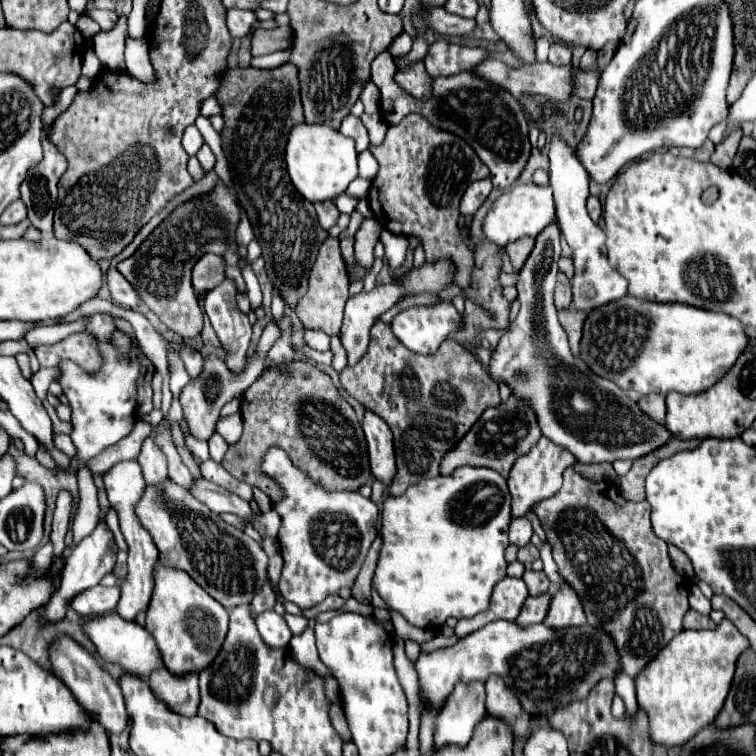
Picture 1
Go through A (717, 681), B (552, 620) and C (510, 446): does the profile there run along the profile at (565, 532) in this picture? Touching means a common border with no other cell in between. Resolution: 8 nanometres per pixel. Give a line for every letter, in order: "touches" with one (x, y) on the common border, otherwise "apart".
A: touches (657, 654)
B: touches (579, 600)
C: apart

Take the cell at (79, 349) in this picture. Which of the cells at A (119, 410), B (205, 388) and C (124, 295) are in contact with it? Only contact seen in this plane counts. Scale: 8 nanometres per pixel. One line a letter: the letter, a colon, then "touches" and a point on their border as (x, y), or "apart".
A: touches (79, 365)
B: apart
C: apart

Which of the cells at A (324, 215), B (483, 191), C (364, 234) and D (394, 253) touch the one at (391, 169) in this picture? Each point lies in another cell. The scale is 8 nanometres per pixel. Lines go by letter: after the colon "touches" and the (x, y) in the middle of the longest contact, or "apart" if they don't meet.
A: apart
B: touches (465, 191)
C: touches (379, 221)
D: touches (394, 232)

